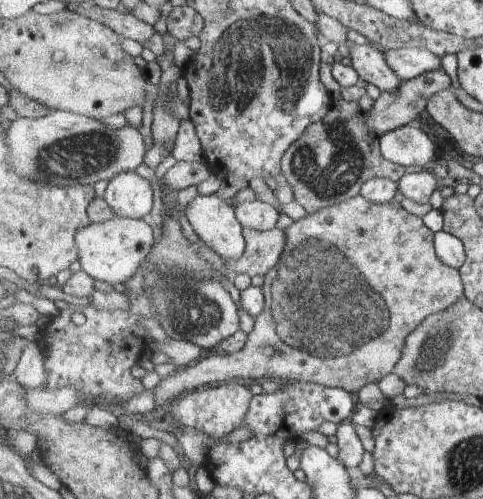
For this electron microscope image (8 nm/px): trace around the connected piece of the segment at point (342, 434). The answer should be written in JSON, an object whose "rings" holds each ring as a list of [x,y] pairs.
{"rings":[[[353,420],[343,421],[338,425],[335,435],[336,444],[339,448],[338,460],[349,468],[359,466],[363,460],[365,448],[363,448],[363,442],[357,434],[355,422]]]}

